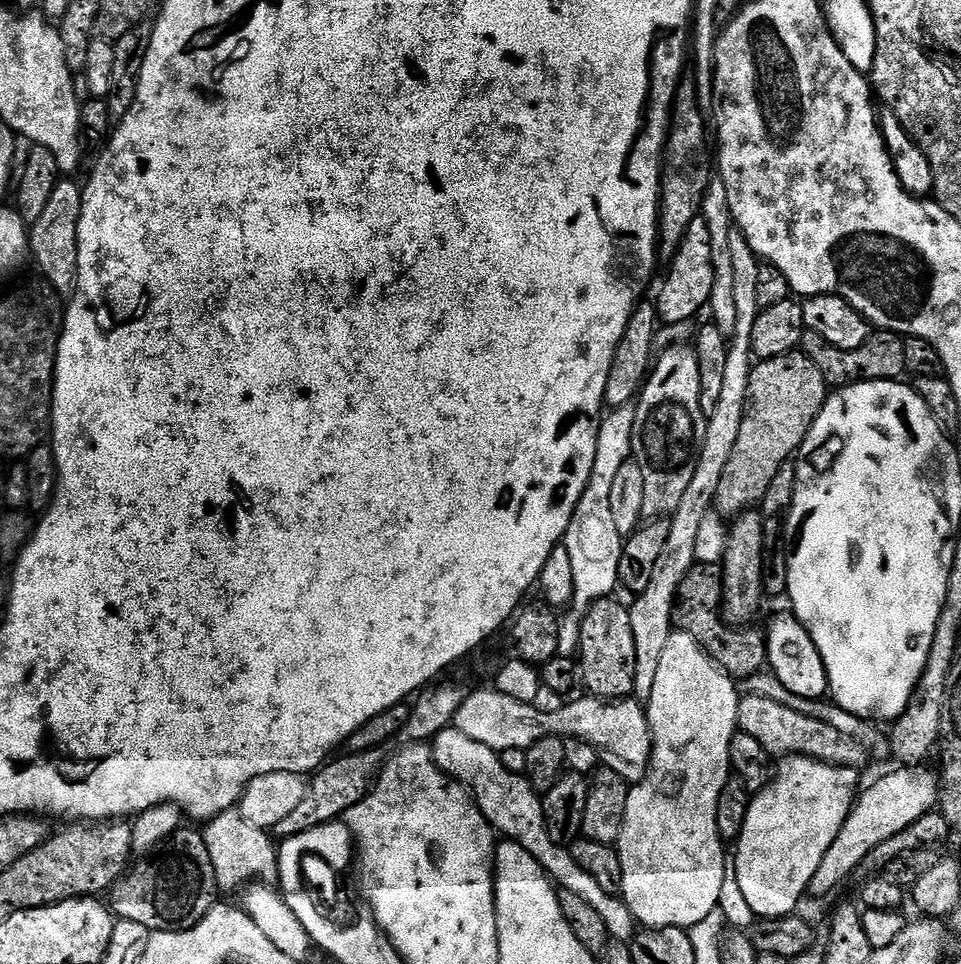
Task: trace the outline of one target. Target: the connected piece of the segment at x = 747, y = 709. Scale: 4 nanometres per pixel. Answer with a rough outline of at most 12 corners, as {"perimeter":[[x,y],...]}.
{"perimeter":[[744,696],[738,728],[780,758],[833,764],[834,726],[774,698]]}

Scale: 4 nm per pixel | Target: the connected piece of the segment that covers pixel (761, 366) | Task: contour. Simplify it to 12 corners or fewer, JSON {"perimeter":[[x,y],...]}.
{"perimeter":[[803,351],[753,367],[732,452],[787,464],[830,385]]}

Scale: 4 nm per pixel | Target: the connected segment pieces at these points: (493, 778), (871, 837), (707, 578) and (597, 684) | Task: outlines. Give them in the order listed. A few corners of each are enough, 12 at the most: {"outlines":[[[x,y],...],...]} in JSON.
{"outlines":[[[454,726],[430,747],[501,837],[602,914],[636,936],[619,895],[550,842],[541,797],[499,752]],[[900,766],[859,793],[814,874],[828,896],[938,804],[937,773]],[[693,564],[672,623],[733,680],[759,676],[768,638],[724,618],[724,570]],[[597,600],[580,621],[578,667],[591,695],[636,691],[632,614]]]}

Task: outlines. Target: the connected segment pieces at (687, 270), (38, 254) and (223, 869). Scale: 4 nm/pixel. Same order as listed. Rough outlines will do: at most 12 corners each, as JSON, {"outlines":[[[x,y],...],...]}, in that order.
{"outlines":[[[690,222],[654,300],[665,325],[694,321],[714,290],[710,230]],[[61,179],[29,229],[43,279],[62,294],[77,276],[83,191]],[[239,809],[207,823],[217,889],[275,883],[275,841]]]}

